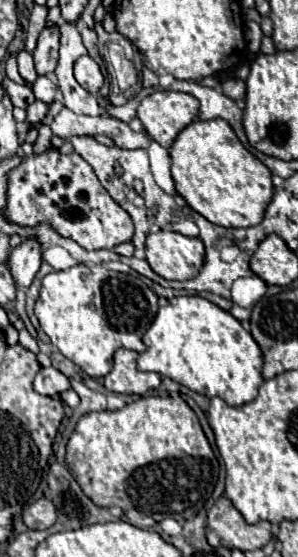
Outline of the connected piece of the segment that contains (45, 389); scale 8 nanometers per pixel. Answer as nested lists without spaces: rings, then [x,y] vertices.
[[[42,367],[34,377],[34,389],[42,395],[58,397],[62,391],[70,389],[70,381],[64,373],[54,367]]]

